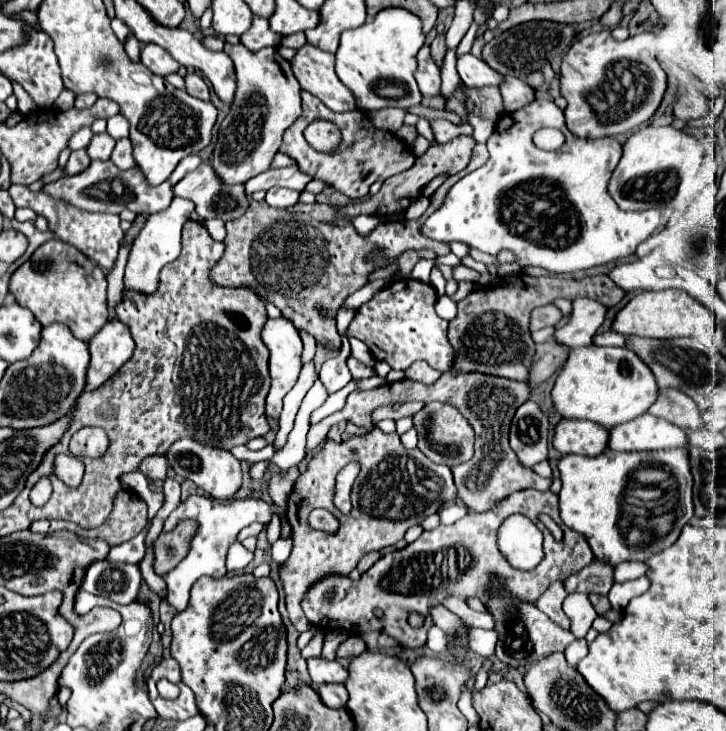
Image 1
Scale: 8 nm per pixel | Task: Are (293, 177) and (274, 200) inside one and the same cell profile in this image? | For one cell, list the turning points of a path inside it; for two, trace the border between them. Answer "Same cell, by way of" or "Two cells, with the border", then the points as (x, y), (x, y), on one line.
Two cells, with the border (266, 192), (275, 187), (284, 187), (292, 190), (297, 190), (297, 193), (300, 193)

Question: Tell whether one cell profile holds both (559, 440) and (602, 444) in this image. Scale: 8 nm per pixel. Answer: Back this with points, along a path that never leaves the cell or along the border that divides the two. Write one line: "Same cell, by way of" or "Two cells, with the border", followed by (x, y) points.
Same cell, by way of (570, 434), (583, 441), (594, 436)

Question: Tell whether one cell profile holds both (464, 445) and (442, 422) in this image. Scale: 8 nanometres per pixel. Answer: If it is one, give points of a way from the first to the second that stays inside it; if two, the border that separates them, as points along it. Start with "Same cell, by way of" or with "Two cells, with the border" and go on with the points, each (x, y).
Same cell, by way of (458, 430)

